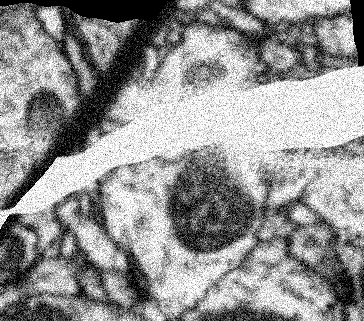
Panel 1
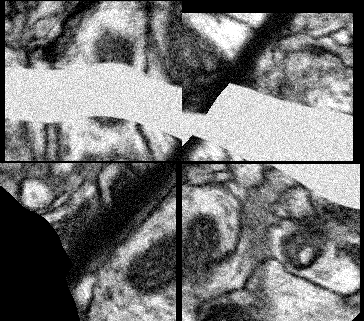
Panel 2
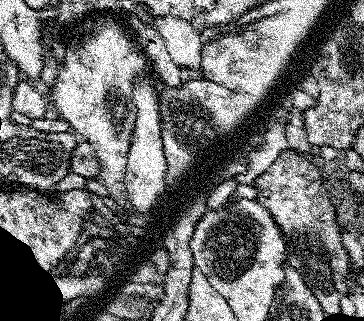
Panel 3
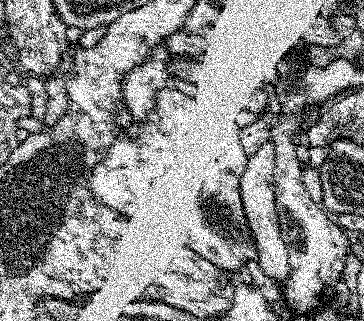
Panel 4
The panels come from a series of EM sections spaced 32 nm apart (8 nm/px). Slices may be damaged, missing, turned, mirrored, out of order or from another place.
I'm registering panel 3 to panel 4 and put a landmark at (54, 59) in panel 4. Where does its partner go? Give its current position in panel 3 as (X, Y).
(277, 169)

